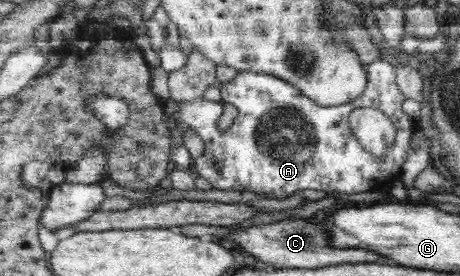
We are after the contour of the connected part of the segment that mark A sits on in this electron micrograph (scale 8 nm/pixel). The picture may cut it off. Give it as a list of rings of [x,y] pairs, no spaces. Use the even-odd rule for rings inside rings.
[[[378,58],[367,64],[368,86],[359,98],[347,104],[337,106],[319,106],[314,100],[306,97],[289,82],[269,74],[238,71],[234,78],[226,83],[219,83],[221,100],[209,101],[202,98],[191,102],[178,102],[179,111],[173,115],[178,127],[183,131],[193,130],[205,144],[203,156],[194,160],[196,175],[208,180],[212,188],[233,189],[237,192],[255,192],[267,194],[271,198],[287,198],[301,190],[323,190],[323,192],[355,192],[366,193],[375,186],[390,186],[399,179],[402,166],[407,157],[413,152],[411,138],[416,130],[413,121],[401,109],[406,97],[396,83],[395,66],[388,61]],[[225,104],[233,104],[238,115],[230,128],[224,131],[217,129],[217,119],[223,114]],[[356,108],[375,108],[383,111],[396,128],[396,137],[391,150],[380,157],[363,148],[363,145],[353,136],[349,127],[349,116]]]

